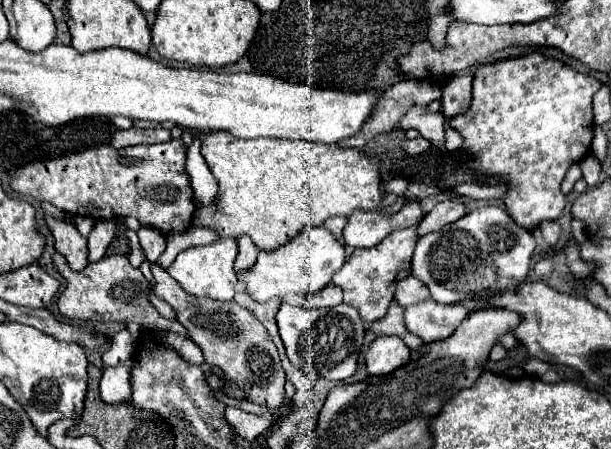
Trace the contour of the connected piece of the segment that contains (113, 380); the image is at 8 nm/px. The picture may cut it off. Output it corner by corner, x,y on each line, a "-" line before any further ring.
131,356
127,360
127,364
121,364
117,368
105,368
103,370
103,378
101,378
101,388
109,388
101,390
101,398
109,404
119,404
119,402
129,402
131,396
131,378
133,378
133,368
137,366
137,360

